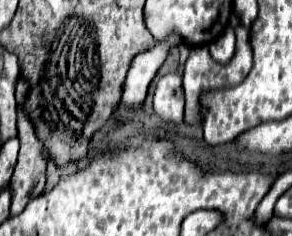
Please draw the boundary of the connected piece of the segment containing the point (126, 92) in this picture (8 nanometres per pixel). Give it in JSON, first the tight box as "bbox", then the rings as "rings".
{"bbox":[117,35,179,111],"rings":[[[171,35],[167,41],[169,43],[155,43],[153,49],[135,57],[135,61],[129,69],[125,89],[123,89],[123,97],[121,97],[121,103],[119,103],[117,111],[121,107],[139,107],[145,101],[147,87],[149,87],[151,79],[155,77],[157,69],[161,67],[161,63],[167,57],[167,51],[179,41],[179,37]]]}

